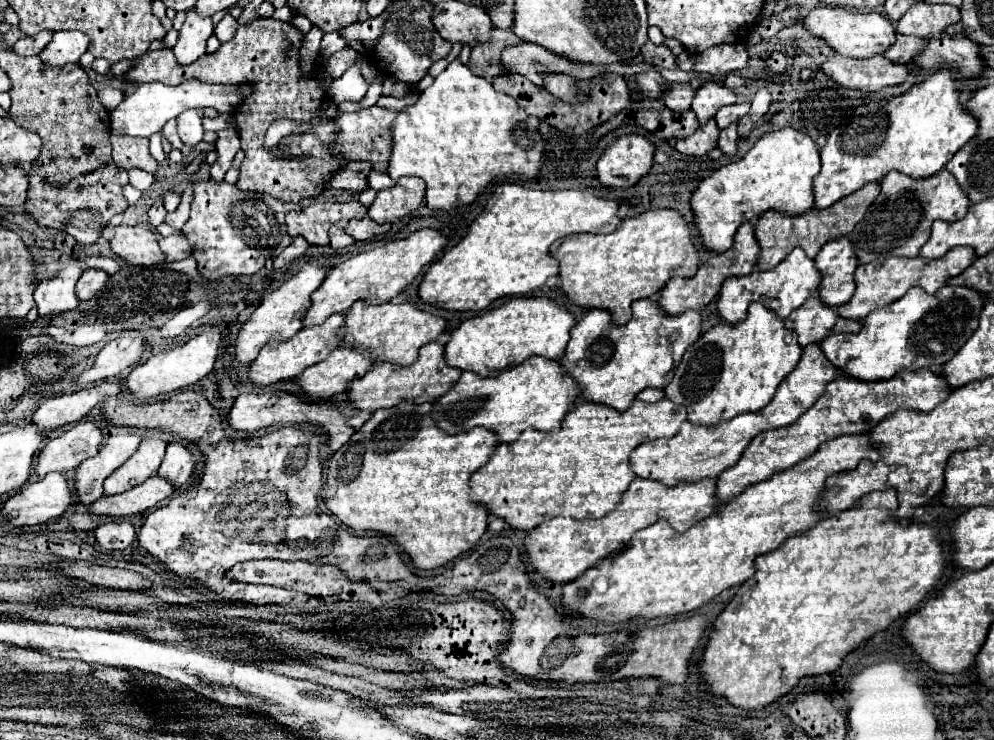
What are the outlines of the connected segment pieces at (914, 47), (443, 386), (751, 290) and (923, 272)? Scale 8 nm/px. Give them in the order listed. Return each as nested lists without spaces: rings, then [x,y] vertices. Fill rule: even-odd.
[[[902,36],[896,40],[896,44],[886,50],[886,58],[888,60],[894,60],[896,64],[908,64],[912,62],[914,56],[918,56],[924,48],[926,48],[928,40],[926,38],[918,38],[918,36]]]
[[[430,342],[420,348],[418,360],[410,366],[394,368],[390,364],[374,364],[362,378],[352,380],[348,384],[348,402],[352,402],[354,408],[370,414],[382,408],[392,408],[400,400],[414,400],[418,404],[432,402],[444,396],[458,378],[460,378],[460,372],[456,368],[450,368],[444,360],[444,346]]]
[[[794,248],[786,260],[782,260],[776,268],[772,268],[768,272],[754,270],[748,276],[726,280],[722,284],[722,290],[720,290],[720,296],[718,296],[718,314],[720,314],[722,322],[738,324],[738,322],[746,320],[746,312],[748,312],[750,302],[762,302],[778,318],[786,320],[794,308],[800,308],[810,296],[816,294],[818,284],[820,284],[820,272],[816,270],[814,260],[810,260],[802,252],[802,248]]]
[[[956,246],[940,260],[926,260],[926,258],[916,256],[916,258],[886,258],[886,260],[874,260],[870,264],[860,264],[854,272],[856,292],[846,304],[838,306],[836,312],[838,312],[838,316],[848,318],[848,320],[862,320],[872,310],[882,308],[886,304],[892,304],[894,300],[898,300],[912,286],[920,286],[924,292],[934,294],[938,288],[944,286],[944,282],[948,278],[958,276],[962,270],[966,270],[972,260],[974,260],[972,248]]]

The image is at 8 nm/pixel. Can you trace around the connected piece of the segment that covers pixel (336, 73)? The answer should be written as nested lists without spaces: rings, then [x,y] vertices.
[[[344,48],[344,50],[336,52],[332,58],[328,58],[326,70],[332,78],[340,78],[342,72],[346,72],[356,62],[356,58],[358,58],[358,54],[352,48]]]

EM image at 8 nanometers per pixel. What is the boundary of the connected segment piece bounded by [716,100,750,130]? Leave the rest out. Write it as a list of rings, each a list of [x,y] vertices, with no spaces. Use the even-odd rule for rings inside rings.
[[[748,100],[740,102],[740,104],[726,106],[726,108],[720,108],[718,114],[716,114],[716,124],[718,124],[718,128],[724,130],[728,124],[738,122],[742,116],[746,116],[748,110],[750,110],[750,102],[748,102]]]

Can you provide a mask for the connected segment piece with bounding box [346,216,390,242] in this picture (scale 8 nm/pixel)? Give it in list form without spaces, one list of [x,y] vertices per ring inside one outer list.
[[[368,216],[364,220],[352,220],[348,226],[346,226],[346,234],[350,234],[354,240],[358,242],[364,242],[364,240],[370,240],[378,234],[384,234],[388,232],[390,226],[380,226],[380,224],[374,224]]]

